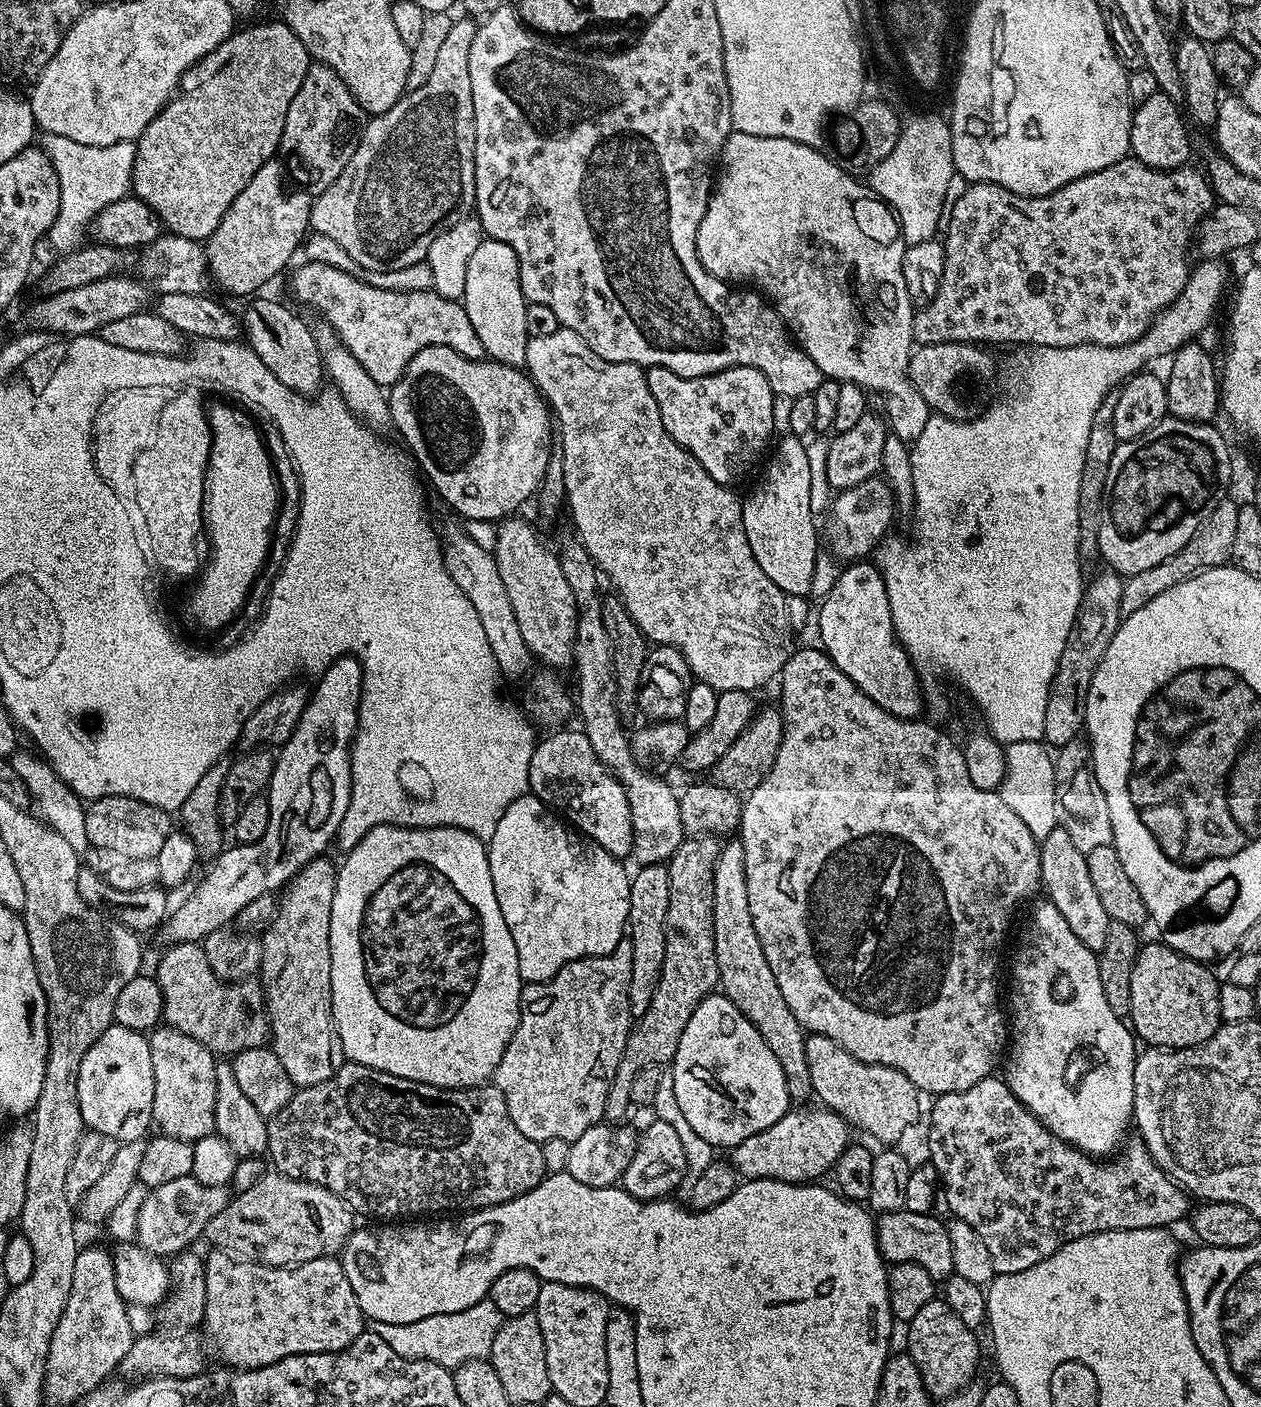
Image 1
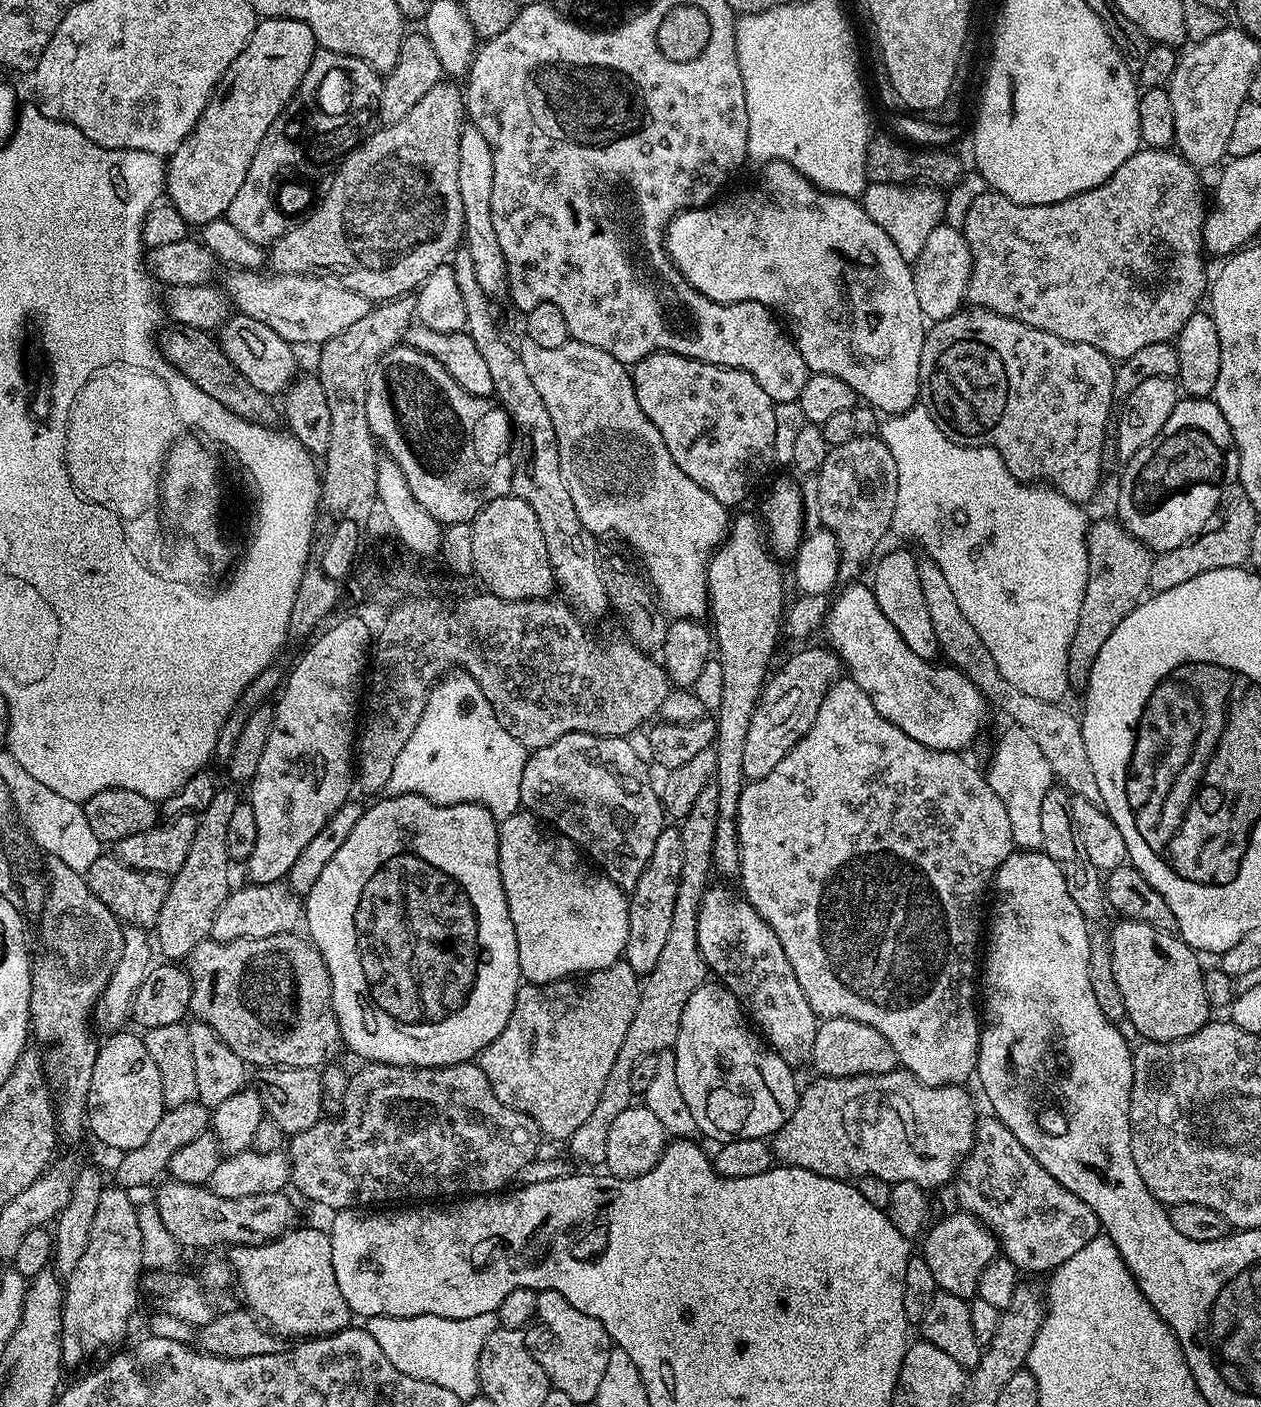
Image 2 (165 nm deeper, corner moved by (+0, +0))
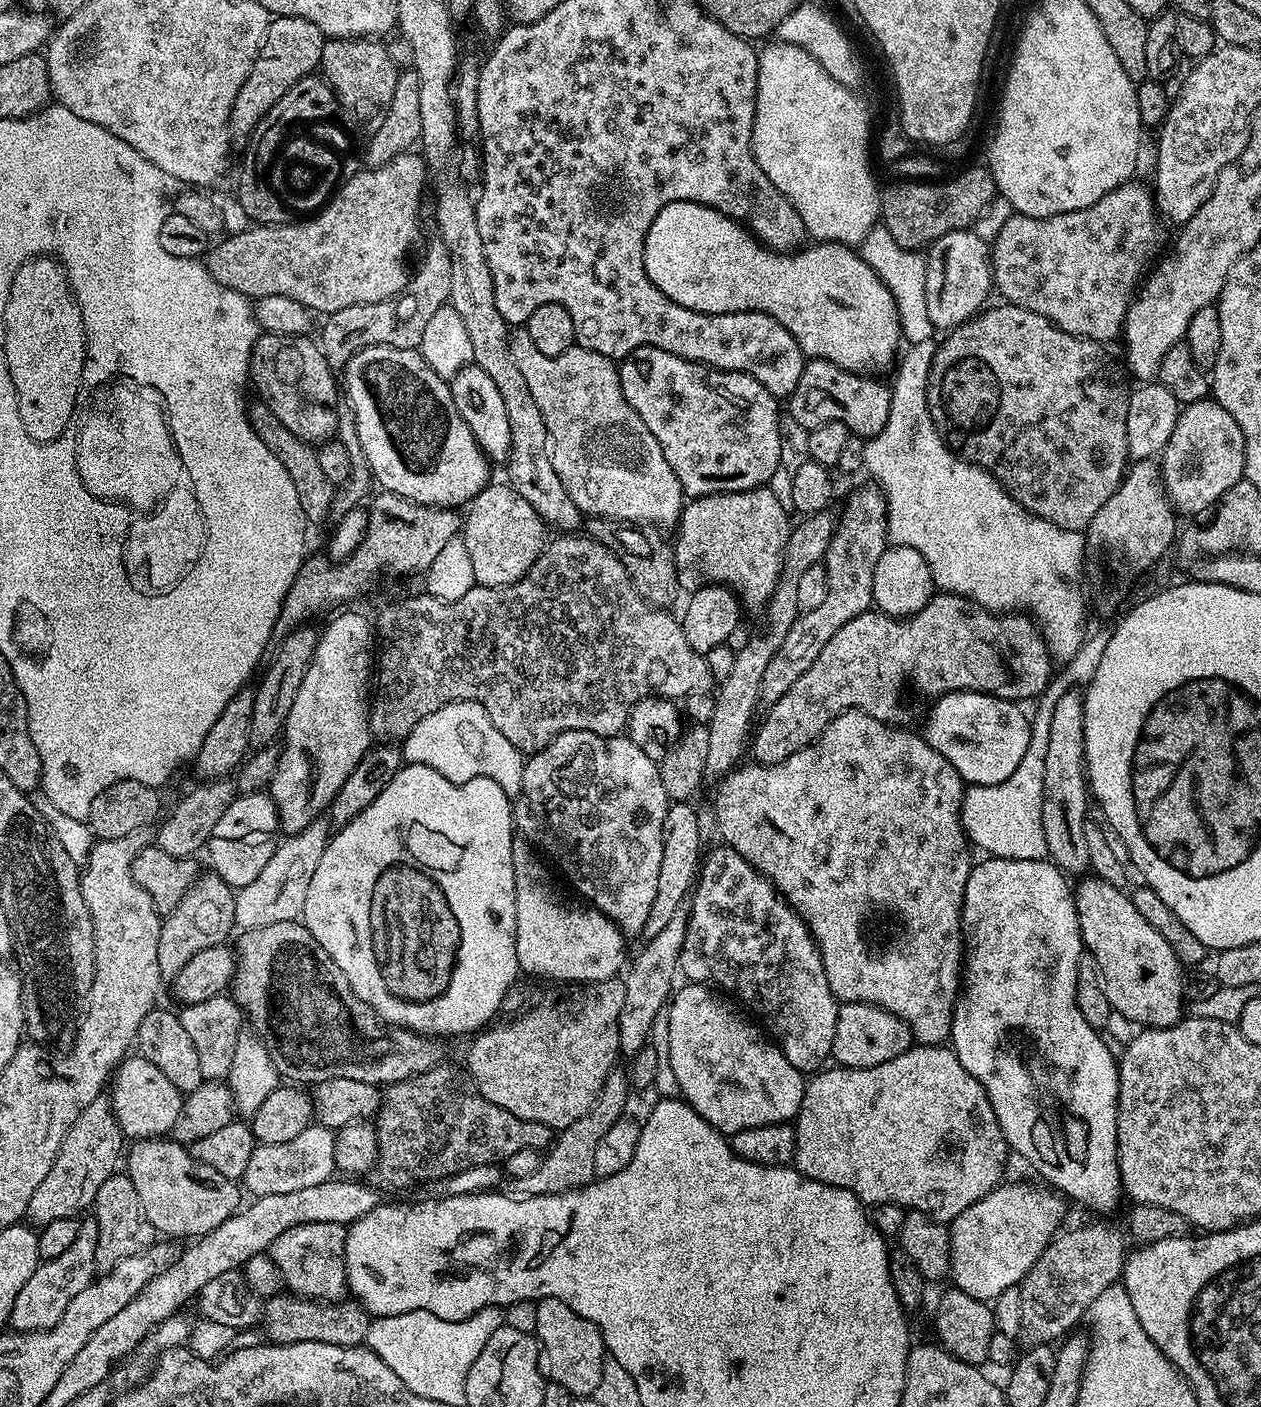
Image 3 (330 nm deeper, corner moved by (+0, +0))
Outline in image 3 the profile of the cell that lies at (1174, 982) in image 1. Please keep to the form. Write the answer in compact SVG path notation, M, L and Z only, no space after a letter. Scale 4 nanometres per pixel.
M1092 874L1075 885L1074 895L1080 936L1101 974L1113 1013L1145 1029L1169 1028L1179 1022L1186 1012L1186 968L1170 942L1134 910L1131 895L1124 888L1115 888Z

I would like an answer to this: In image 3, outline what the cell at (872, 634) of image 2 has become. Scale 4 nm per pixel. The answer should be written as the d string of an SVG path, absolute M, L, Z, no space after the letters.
M948 692L932 707L926 718L925 740L951 762L965 783L998 785L1012 776L1031 738L1029 717L1015 701L987 692Z

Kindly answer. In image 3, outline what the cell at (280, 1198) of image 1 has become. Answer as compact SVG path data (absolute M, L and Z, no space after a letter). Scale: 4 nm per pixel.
M153 1138L135 1141L127 1149L126 1164L127 1160L126 1175L130 1182L134 1182L134 1190L138 1190L138 1199L142 1202L142 1210L146 1210L150 1226L161 1237L181 1242L205 1236L210 1234L210 1230L222 1226L226 1218L242 1207L241 1185L222 1178L222 1174L210 1170L210 1166L202 1166L202 1162L195 1160L191 1151L177 1140Z

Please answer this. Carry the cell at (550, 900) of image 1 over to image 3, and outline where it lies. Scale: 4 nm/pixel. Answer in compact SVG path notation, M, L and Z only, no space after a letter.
M523 838L513 839L512 857L514 858L514 882L516 883L516 953L520 963L520 972L529 972L532 976L545 976L548 980L560 982L591 982L593 980L611 980L616 971L623 969L624 943L626 937L617 928L609 916L604 916L591 906L571 908L556 897L552 889L552 876L540 865L541 857L532 856L533 845Z

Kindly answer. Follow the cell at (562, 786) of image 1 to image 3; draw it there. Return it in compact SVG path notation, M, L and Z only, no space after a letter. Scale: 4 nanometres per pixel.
M564 732L551 740L540 752L533 752L527 757L522 774L520 795L514 800L514 824L522 831L523 839L535 846L545 857L549 856L564 871L564 876L585 896L591 907L597 908L604 916L609 916L625 937L640 936L650 914L650 906L654 903L654 894L658 890L658 870L662 867L662 830L666 822L666 810L670 801L666 794L666 786L662 786L660 766L657 761L646 758L638 746L629 740L627 735L599 736L593 732Z

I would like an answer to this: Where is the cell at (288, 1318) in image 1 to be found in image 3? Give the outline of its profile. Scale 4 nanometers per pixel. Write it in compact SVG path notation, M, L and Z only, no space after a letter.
M310 1222L306 1226L294 1226L285 1230L278 1238L274 1238L270 1255L274 1266L278 1266L283 1287L289 1293L303 1296L305 1300L335 1302L349 1295L348 1279L346 1278L346 1238L348 1229L343 1224L334 1222Z

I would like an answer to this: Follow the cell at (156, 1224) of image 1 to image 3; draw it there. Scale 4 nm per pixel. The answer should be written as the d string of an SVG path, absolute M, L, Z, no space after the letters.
M314 1122L298 1138L290 1138L290 1142L277 1144L257 1144L254 1154L244 1167L242 1184L252 1191L253 1197L266 1194L290 1194L293 1190L303 1190L310 1186L318 1186L318 1182L333 1179L337 1171L334 1158L336 1132Z

